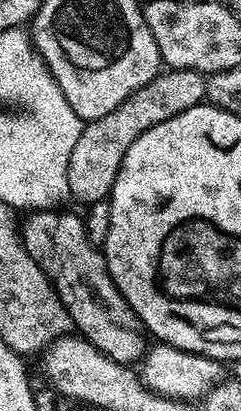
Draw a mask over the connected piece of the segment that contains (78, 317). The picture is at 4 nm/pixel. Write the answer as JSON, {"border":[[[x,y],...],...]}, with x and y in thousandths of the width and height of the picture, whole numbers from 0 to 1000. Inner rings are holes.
{"border":[[[266,509],[158,511],[124,518],[120,530],[95,540],[95,586],[129,633],[162,642],[162,652],[203,674],[220,706],[245,720],[245,730],[278,749],[295,769],[315,810],[357,822],[411,856],[427,856],[461,876],[523,886],[568,886],[598,873],[610,859],[606,805],[585,791],[568,762],[535,747],[527,730],[494,710],[494,701],[469,686],[452,655],[436,647],[436,620],[407,601],[361,584],[353,543],[340,523],[266,521]]]}

